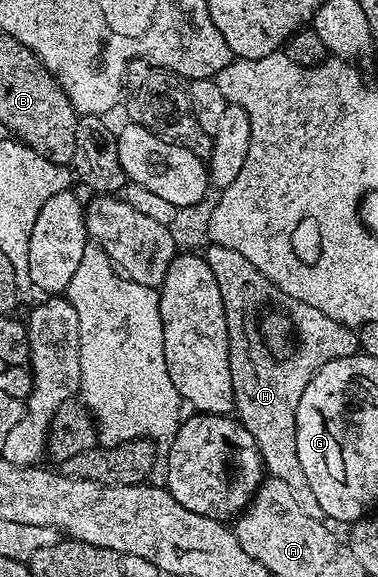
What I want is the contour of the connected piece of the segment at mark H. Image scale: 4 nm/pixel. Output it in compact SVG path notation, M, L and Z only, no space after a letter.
M214 244L208 247L205 257L213 276L217 276L217 288L221 288L227 321L229 372L235 393L234 417L239 419L249 436L257 440L257 448L268 475L289 484L293 500L301 505L305 516L322 521L325 514L297 457L295 413L297 404L301 404L301 392L305 392L305 384L309 384L309 380L313 380L315 373L329 360L343 358L354 351L359 345L359 335L352 327L333 320L333 316L325 316L325 312L317 312L317 308L301 304L301 300L287 298L286 309L289 311L297 345L290 351L291 358L283 358L278 362L275 359L278 357L263 345L260 335L247 323L247 313L250 310L262 311L267 308L262 306L267 306L270 302L284 301L283 291L277 289L257 267L249 264L241 252L233 252L231 248Z

